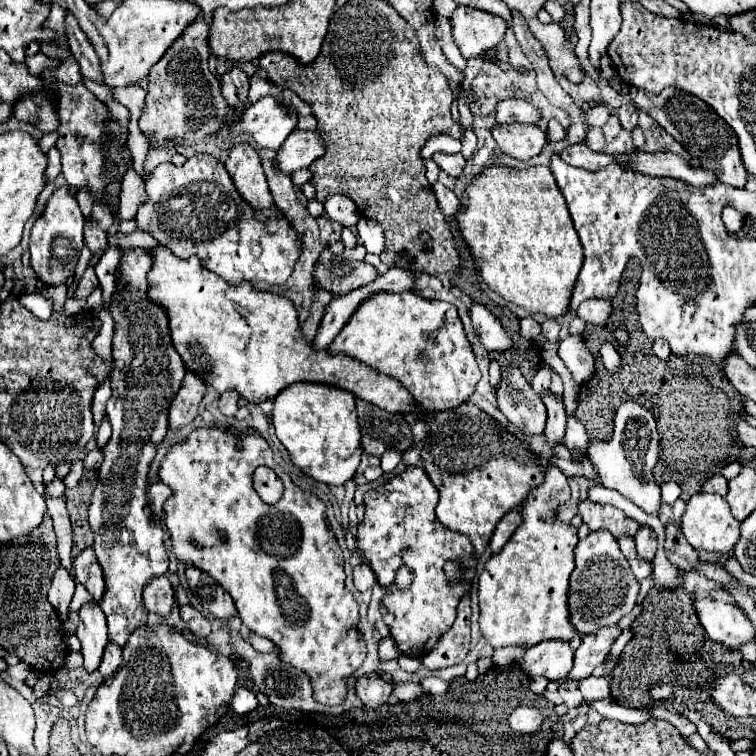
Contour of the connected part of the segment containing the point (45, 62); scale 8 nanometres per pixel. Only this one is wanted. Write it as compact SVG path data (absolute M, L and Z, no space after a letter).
M41 52L32 57L26 57L25 60L28 71L33 75L40 75L44 70L57 68L60 62L59 59L48 58Z

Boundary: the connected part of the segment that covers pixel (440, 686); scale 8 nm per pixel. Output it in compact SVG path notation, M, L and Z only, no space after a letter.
M426 678L422 680L422 688L424 692L430 692L430 694L446 694L450 690L450 684L440 678Z

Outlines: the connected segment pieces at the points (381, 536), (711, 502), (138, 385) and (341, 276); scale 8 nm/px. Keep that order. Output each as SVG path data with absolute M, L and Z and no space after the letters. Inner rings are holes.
M406 468L400 476L394 476L386 484L376 486L370 492L366 492L364 502L366 502L366 514L364 514L364 520L358 524L358 544L364 552L364 556L368 558L370 566L378 578L378 584L382 588L386 588L382 606L394 614L394 624L390 626L390 636L396 640L396 646L402 654L412 656L412 658L424 658L434 648L438 638L454 624L458 602L464 598L466 592L472 590L472 582L476 578L476 564L478 564L478 560L474 558L472 542L464 534L458 536L458 532L452 532L438 522L436 512L434 512L434 508L438 504L438 490L422 468ZM446 562L456 562L464 568L462 578L458 582L452 582L450 578L446 578L446 574L444 574ZM400 566L408 566L412 570L412 584L408 590L390 592L390 586L394 584L396 572Z
M700 492L700 494L696 494L696 496L692 496L688 500L686 510L682 514L680 530L682 530L684 538L688 540L688 544L692 548L696 548L696 550L704 550L704 552L730 552L734 548L734 544L738 542L740 522L734 520L728 502L722 496Z
M134 248L122 250L120 264L116 268L116 292L110 298L110 314L114 318L114 340L112 340L112 358L114 370L110 374L112 398L108 400L106 412L112 424L112 438L104 446L104 462L98 468L98 484L92 494L92 502L88 508L88 524L94 532L94 554L104 572L106 594L100 600L100 608L108 620L108 636L118 646L124 646L130 632L146 622L148 610L142 602L142 586L158 576L168 572L168 554L164 548L164 530L162 522L154 522L154 514L150 514L150 502L146 502L146 482L150 462L156 456L156 448L162 444L168 430L168 406L174 400L176 392L182 386L186 368L178 352L174 350L166 310L148 298L148 270L152 266L150 250Z
M332 258L316 262L312 284L338 296L372 282L376 276L378 272L368 262L342 262L342 258Z

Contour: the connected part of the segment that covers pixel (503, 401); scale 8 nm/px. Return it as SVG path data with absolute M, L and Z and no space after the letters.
M506 368L502 372L500 384L496 388L496 402L498 402L498 408L502 410L502 414L508 418L508 422L512 426L516 426L516 428L522 428L528 436L544 432L544 426L546 426L546 406L540 400L540 396L532 390L530 382L522 376L522 372L518 368Z

